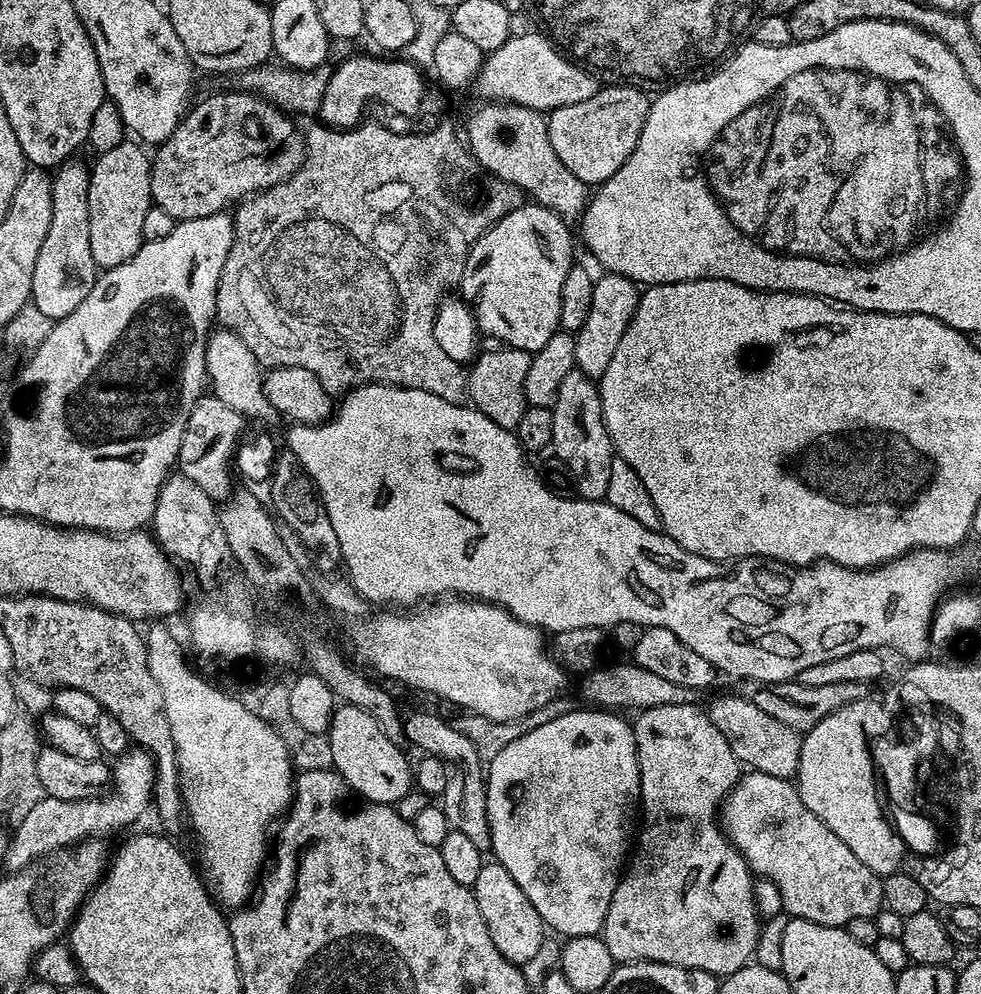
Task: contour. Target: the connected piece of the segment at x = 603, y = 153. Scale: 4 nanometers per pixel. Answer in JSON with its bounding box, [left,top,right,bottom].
[547,86,649,186]

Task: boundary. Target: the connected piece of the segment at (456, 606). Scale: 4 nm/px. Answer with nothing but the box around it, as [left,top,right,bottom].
[352,598,566,722]

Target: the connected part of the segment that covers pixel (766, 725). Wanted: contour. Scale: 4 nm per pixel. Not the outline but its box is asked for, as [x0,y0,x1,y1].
[706,696,802,780]

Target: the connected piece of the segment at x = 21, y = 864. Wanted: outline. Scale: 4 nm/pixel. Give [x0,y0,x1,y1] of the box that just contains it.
[2,746,156,873]

